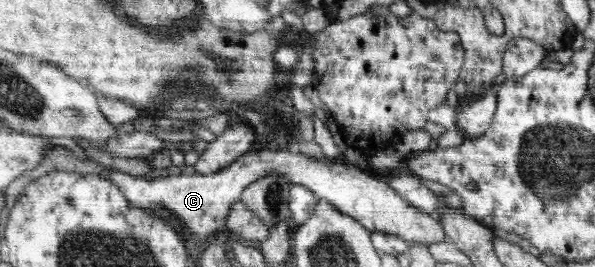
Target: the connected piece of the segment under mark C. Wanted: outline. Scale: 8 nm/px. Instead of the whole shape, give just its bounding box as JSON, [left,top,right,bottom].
[98,150,445,248]

